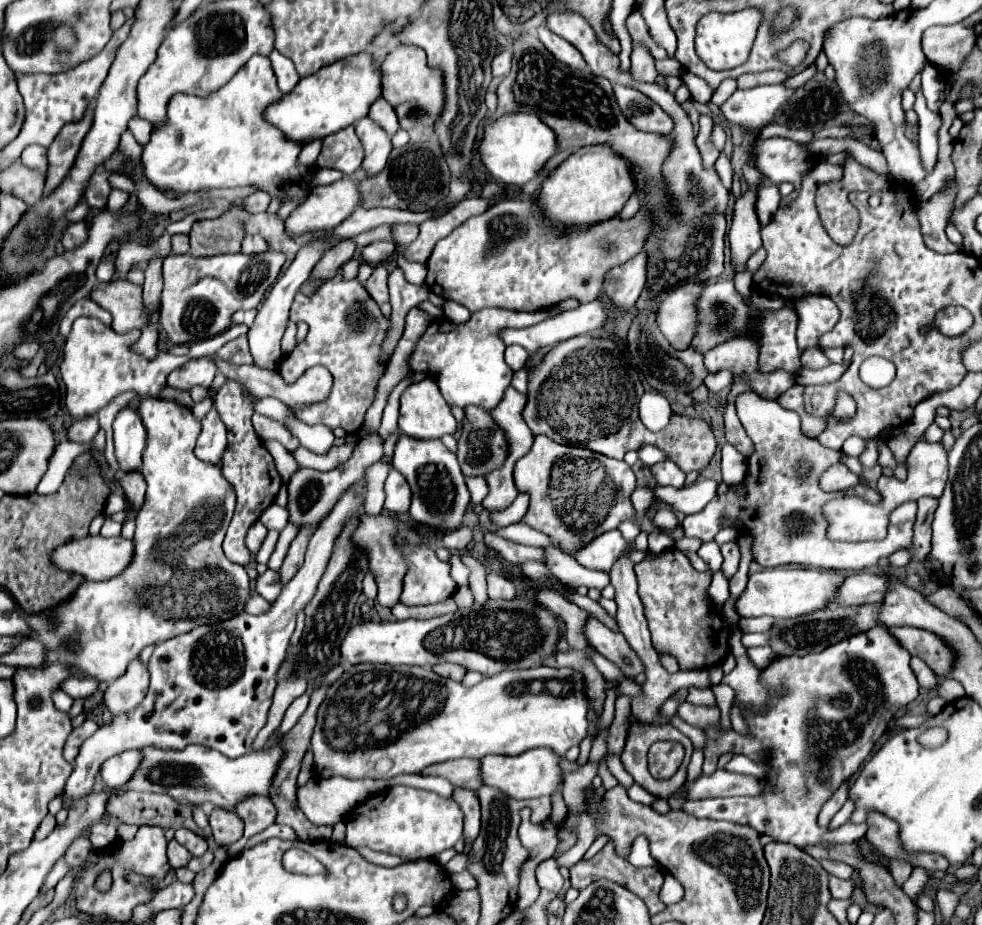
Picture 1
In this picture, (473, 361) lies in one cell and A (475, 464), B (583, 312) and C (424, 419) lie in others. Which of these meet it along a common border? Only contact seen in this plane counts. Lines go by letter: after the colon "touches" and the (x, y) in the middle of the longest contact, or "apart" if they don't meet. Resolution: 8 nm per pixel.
A: touches (476, 405)
B: touches (518, 328)
C: touches (439, 390)

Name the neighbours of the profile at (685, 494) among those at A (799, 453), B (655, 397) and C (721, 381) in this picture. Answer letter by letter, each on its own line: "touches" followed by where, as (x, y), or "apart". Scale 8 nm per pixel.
A: touches (703, 508)
B: apart
C: apart

